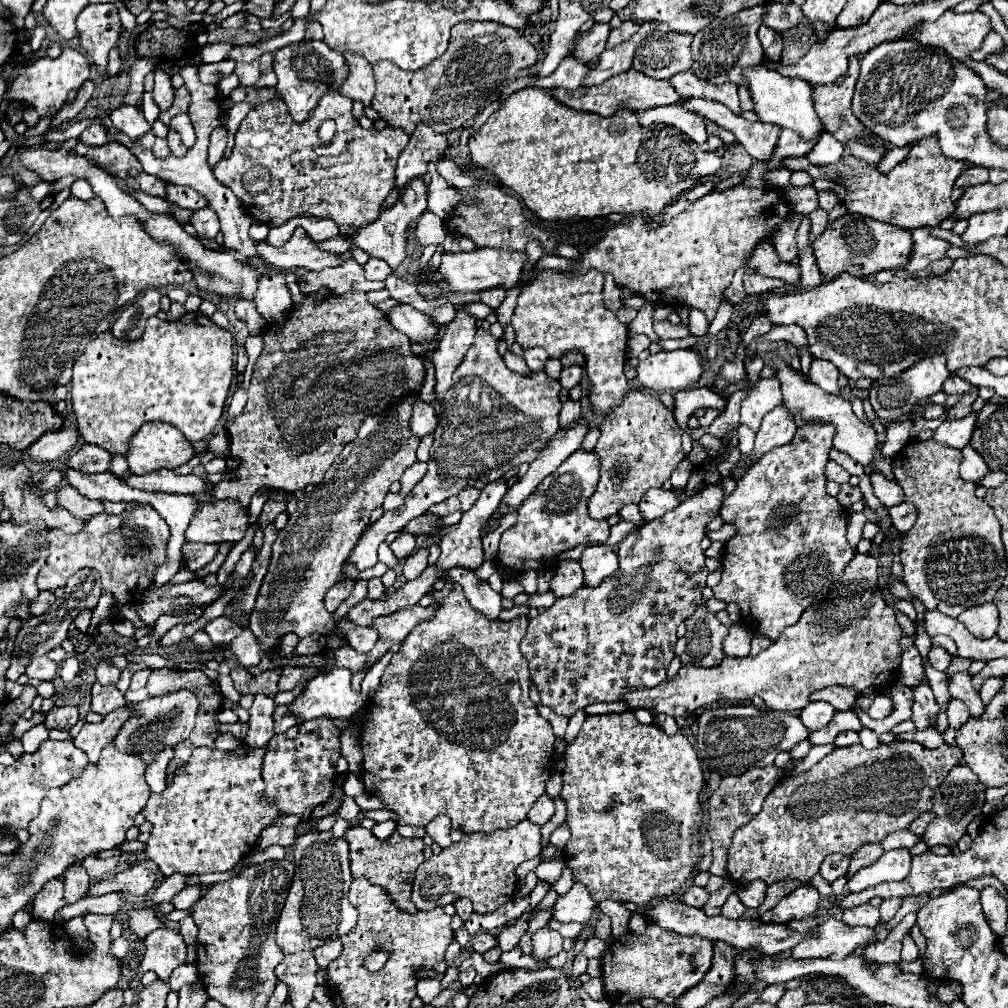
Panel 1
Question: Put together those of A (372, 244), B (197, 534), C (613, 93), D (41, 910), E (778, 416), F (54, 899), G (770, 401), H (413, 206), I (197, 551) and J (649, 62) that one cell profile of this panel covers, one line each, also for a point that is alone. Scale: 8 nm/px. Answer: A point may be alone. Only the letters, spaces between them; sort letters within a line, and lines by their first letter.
A H
B
C
D F
E
G
I
J

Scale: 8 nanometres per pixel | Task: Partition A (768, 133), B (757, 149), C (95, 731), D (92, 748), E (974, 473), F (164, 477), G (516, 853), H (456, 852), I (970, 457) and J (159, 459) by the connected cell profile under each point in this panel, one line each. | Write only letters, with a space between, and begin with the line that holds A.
A B
C D
E I
F
G H
J

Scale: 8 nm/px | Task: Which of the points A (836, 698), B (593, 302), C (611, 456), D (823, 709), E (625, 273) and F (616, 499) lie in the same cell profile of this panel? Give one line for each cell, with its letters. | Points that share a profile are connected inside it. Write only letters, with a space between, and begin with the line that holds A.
A
B
C F
D
E

